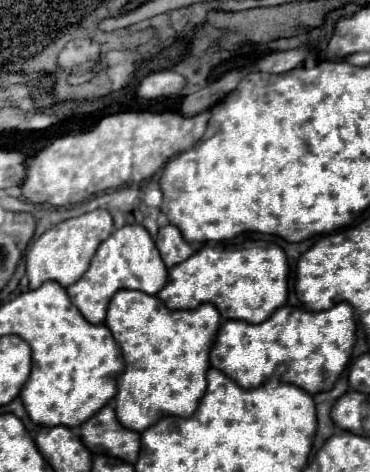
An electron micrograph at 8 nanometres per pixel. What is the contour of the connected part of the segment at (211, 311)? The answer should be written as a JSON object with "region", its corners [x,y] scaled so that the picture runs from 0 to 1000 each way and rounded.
{"region":[[[332,612],[332,617],[316,617],[316,621],[305,625],[305,633],[295,638],[295,655],[289,655],[284,689],[300,697],[300,706],[305,706],[311,722],[316,722],[316,731],[327,735],[327,752],[332,752],[332,765],[338,765],[338,782],[332,782],[332,786],[316,794],[316,803],[311,803],[311,807],[316,807],[311,875],[316,875],[316,888],[327,892],[327,900],[338,900],[343,909],[359,909],[359,913],[381,917],[381,913],[392,913],[403,900],[424,896],[441,879],[516,883],[516,879],[527,875],[527,867],[532,867],[532,858],[538,858],[538,850],[543,850],[543,841],[549,841],[549,833],[554,833],[554,824],[559,824],[554,790],[559,790],[559,782],[565,782],[565,739],[576,735],[576,714],[586,710],[592,684],[597,684],[597,667],[592,667],[592,663],[586,663],[586,655],[581,655],[576,646],[565,646],[565,642],[538,646],[538,650],[532,650],[532,655],[522,655],[522,659],[462,659],[462,655],[451,655],[451,650],[424,633],[424,629],[397,625],[397,621],[381,621],[381,617],[343,617],[343,612]]]}

